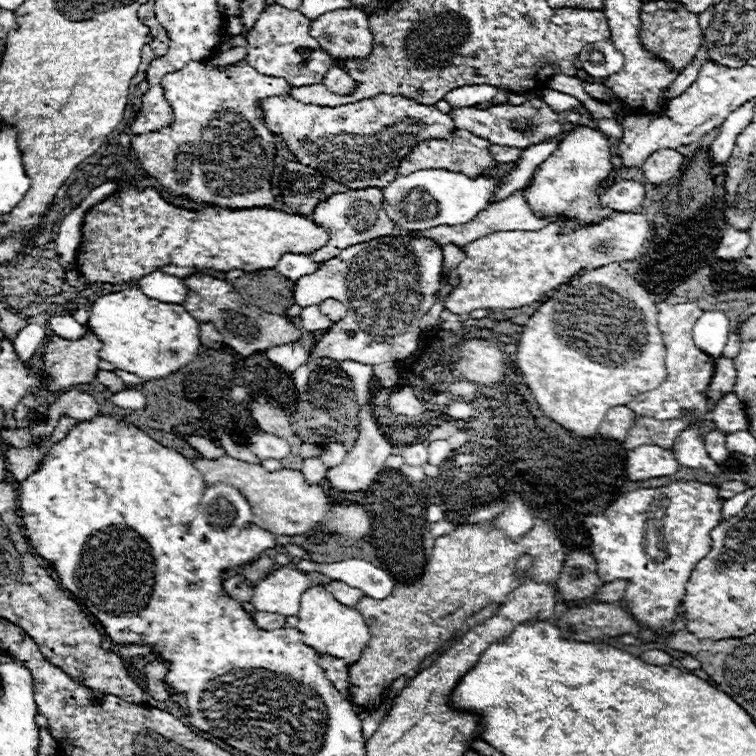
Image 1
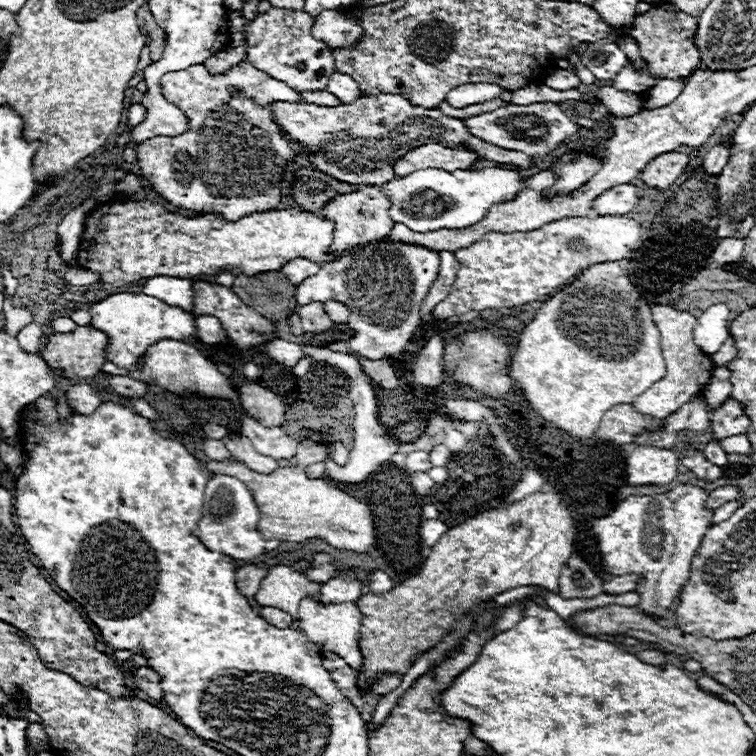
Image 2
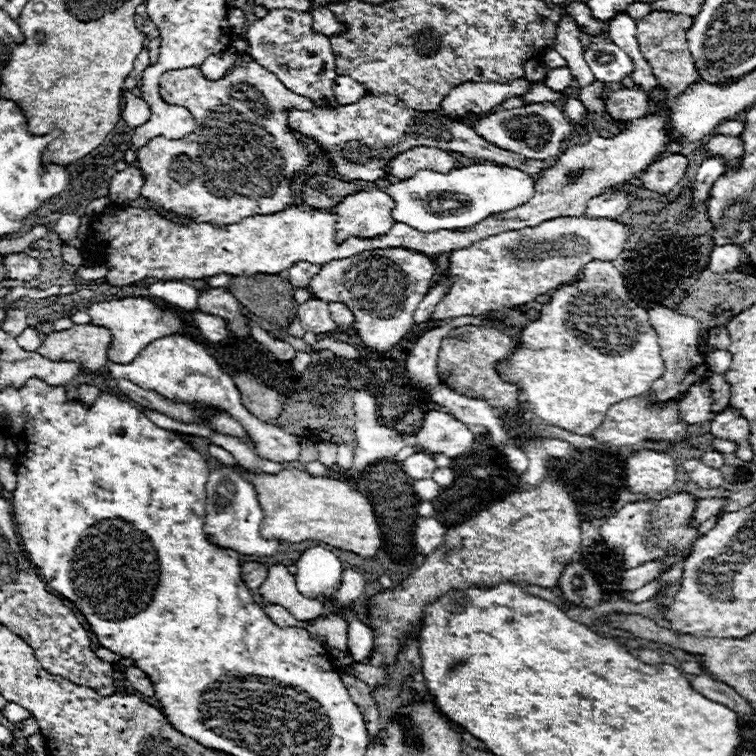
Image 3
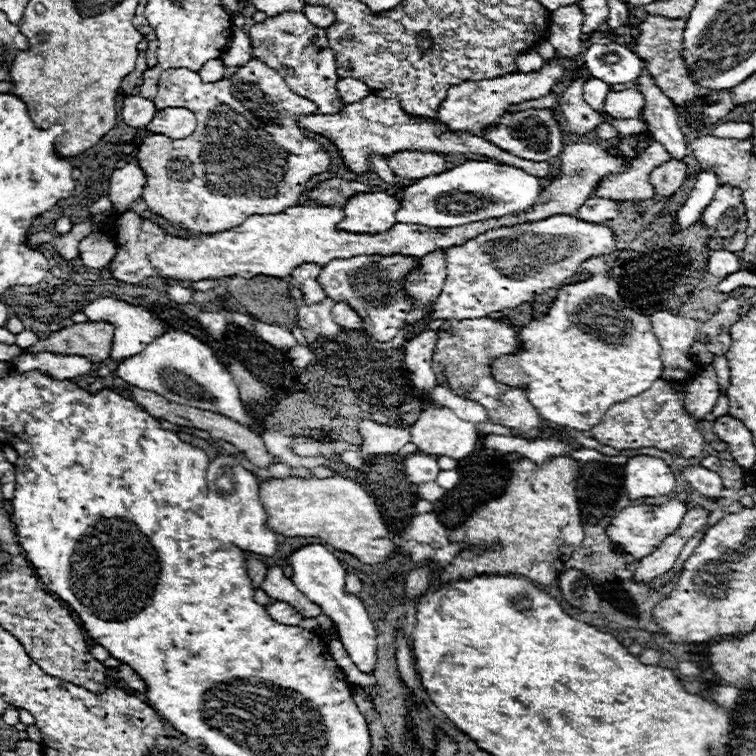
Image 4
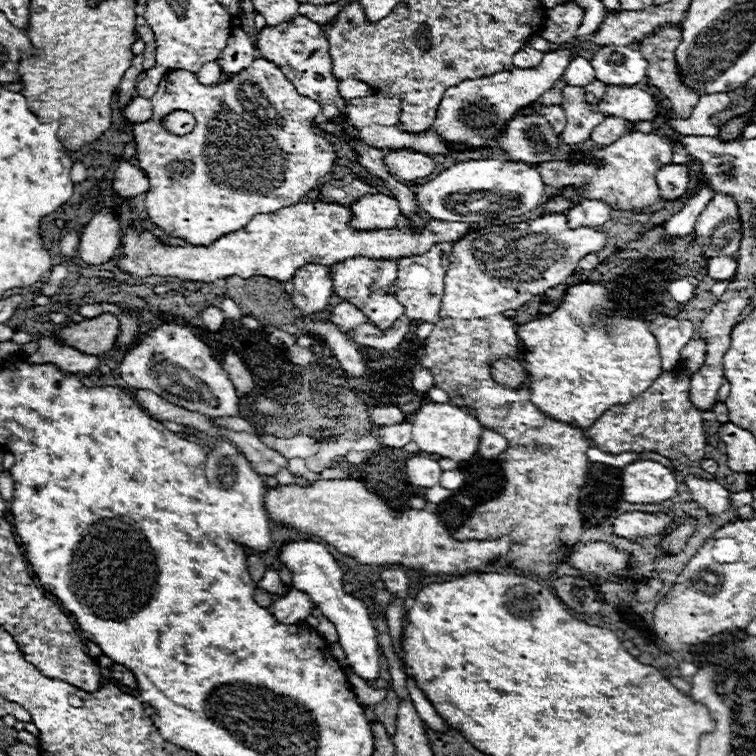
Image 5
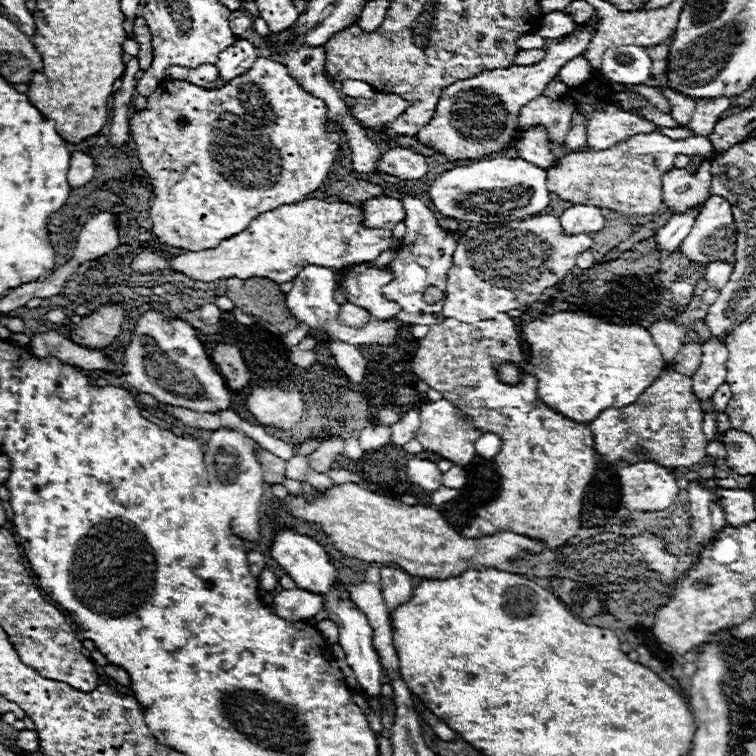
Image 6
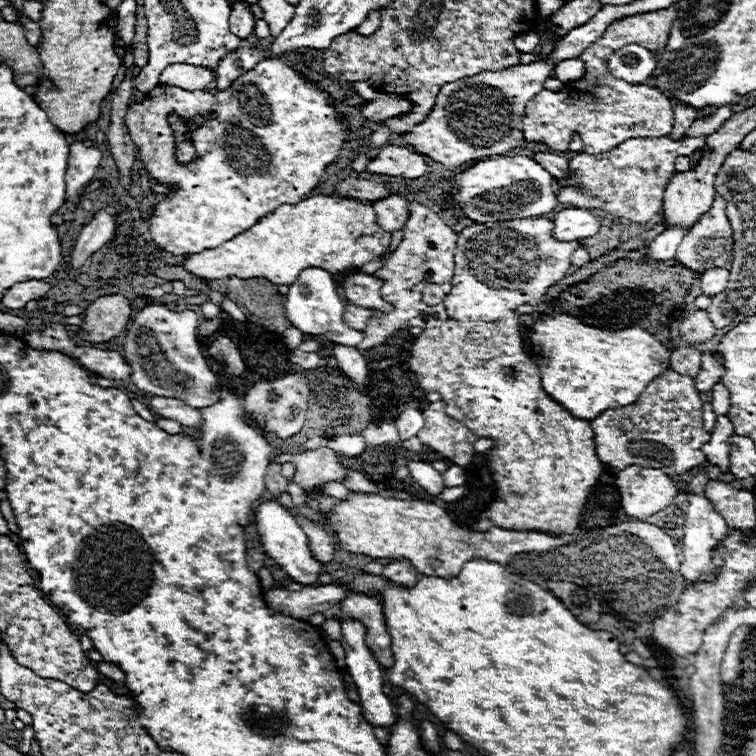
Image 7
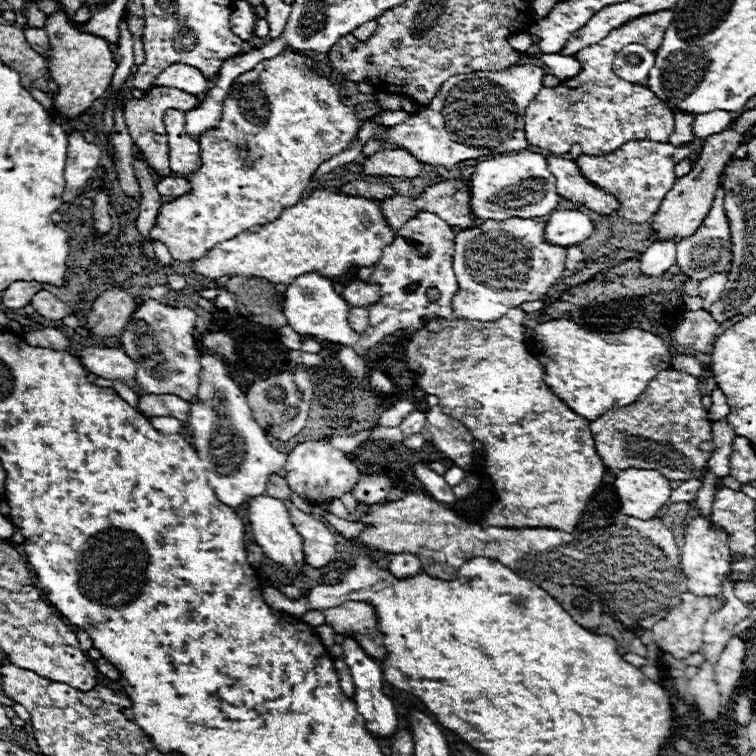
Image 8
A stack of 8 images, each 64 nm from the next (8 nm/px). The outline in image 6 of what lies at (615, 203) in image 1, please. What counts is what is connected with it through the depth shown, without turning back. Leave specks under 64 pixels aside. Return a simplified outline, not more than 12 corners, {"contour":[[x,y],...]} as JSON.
{"contour":[[574,204],[562,212],[566,234],[598,232],[604,214],[598,206]]}

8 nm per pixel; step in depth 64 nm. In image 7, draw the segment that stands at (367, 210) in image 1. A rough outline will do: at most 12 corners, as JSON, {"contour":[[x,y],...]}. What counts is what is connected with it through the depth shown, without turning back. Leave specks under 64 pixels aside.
{"contour":[[400,196],[374,200],[378,226],[386,232],[408,220],[408,200]]}

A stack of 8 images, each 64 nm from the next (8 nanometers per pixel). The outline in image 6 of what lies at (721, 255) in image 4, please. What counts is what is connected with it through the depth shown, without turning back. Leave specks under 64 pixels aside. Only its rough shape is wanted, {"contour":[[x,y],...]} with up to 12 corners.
{"contour":[[710,262],[706,266],[706,280],[722,288],[732,274],[732,264]]}

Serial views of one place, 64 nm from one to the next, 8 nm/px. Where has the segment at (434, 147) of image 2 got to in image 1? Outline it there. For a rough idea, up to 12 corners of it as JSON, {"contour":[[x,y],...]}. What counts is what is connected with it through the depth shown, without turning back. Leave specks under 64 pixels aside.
{"contour":[[468,130],[414,146],[398,172],[442,168],[478,178],[498,164]]}

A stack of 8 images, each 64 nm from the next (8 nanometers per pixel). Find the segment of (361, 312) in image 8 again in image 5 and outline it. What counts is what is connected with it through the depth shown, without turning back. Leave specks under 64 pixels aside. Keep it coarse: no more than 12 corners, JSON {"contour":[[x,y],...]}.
{"contour":[[350,302],[332,310],[332,322],[342,330],[366,324],[366,316]]}

